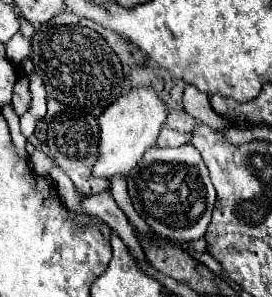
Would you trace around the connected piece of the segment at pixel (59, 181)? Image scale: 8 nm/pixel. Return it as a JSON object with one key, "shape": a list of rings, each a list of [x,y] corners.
{"shape":[[[53,166],[53,170],[51,170],[51,180],[53,180],[55,188],[57,188],[57,194],[59,194],[61,202],[63,202],[69,210],[73,210],[73,212],[77,212],[77,214],[83,214],[83,210],[79,208],[79,196],[77,196],[77,190],[75,190],[73,182],[71,182],[57,166]]]}

